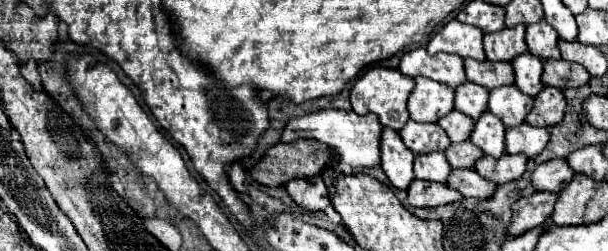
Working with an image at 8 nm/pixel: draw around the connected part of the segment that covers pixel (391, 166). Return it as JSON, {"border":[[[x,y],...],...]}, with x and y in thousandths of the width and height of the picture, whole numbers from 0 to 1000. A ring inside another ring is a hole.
{"border":[[[633,506],[630,546],[627,546],[627,665],[650,753],[669,761],[676,721],[683,713],[679,633],[683,618],[669,602],[656,530]]]}

